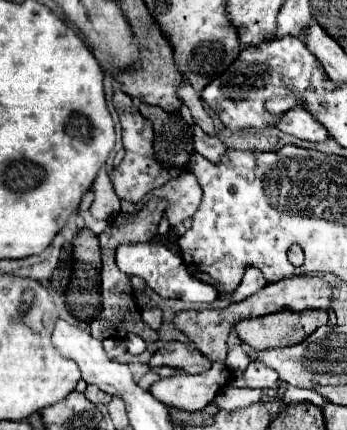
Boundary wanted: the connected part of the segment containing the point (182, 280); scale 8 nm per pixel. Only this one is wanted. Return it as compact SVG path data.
M125 243L125 245L117 247L115 259L117 259L117 267L123 273L143 277L147 281L147 285L155 293L159 293L161 297L175 297L175 299L181 299L187 303L211 303L213 299L219 297L219 291L215 287L197 281L183 265L183 259L177 253L169 251L165 245L159 245L159 243Z

